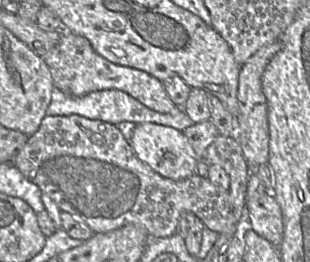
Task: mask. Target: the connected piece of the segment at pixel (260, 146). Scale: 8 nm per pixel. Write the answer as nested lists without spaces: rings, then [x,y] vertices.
[[[279,40],[260,48],[248,61],[241,66],[238,78],[239,111],[235,119],[235,137],[242,149],[243,155],[254,170],[258,166],[268,163],[269,159],[269,126],[267,100],[262,90],[262,75],[271,59],[282,49]]]

